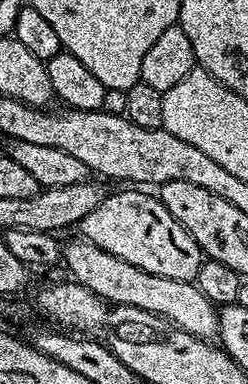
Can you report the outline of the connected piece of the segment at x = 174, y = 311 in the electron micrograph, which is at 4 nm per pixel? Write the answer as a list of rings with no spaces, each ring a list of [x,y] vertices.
[[[74,235],[69,242],[64,242],[63,265],[69,268],[68,276],[72,280],[87,287],[96,297],[110,305],[139,307],[164,317],[166,321],[196,337],[213,339],[218,336],[217,309],[197,290],[193,281],[163,279],[163,275],[151,275],[151,271],[143,271],[135,267],[135,263],[127,263],[127,259],[119,259],[103,251],[103,247],[95,247],[80,235]]]

